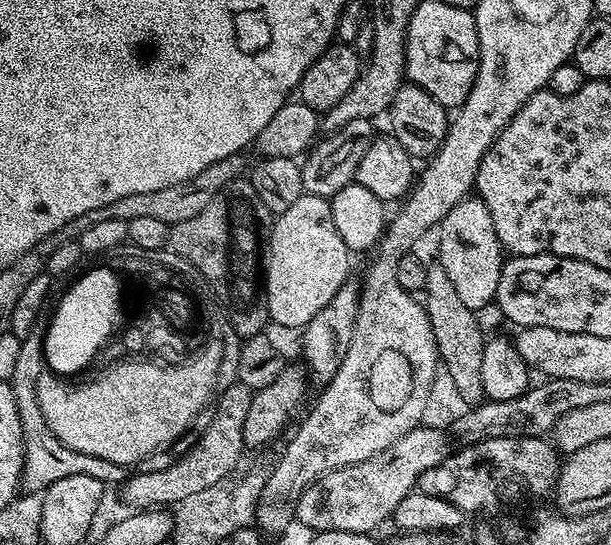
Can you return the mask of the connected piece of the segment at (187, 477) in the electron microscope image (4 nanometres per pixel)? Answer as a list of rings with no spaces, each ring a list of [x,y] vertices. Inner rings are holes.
[[[240,383],[218,392],[216,403],[213,405],[214,417],[211,418],[210,425],[203,430],[202,437],[175,464],[170,464],[167,468],[154,468],[151,472],[135,471],[130,479],[121,485],[121,498],[138,510],[166,508],[180,502],[182,498],[215,485],[232,470],[244,453],[244,421],[248,415],[248,406],[252,406],[253,397],[251,388]]]

